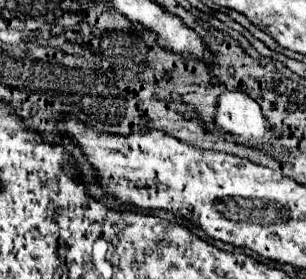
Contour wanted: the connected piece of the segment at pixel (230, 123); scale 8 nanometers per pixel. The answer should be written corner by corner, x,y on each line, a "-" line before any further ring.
223,91
217,101
217,113
213,115
215,127
223,129
231,135
241,135
243,139
259,139
259,141
277,141
279,133
269,125
269,121
261,113
261,105
243,91

